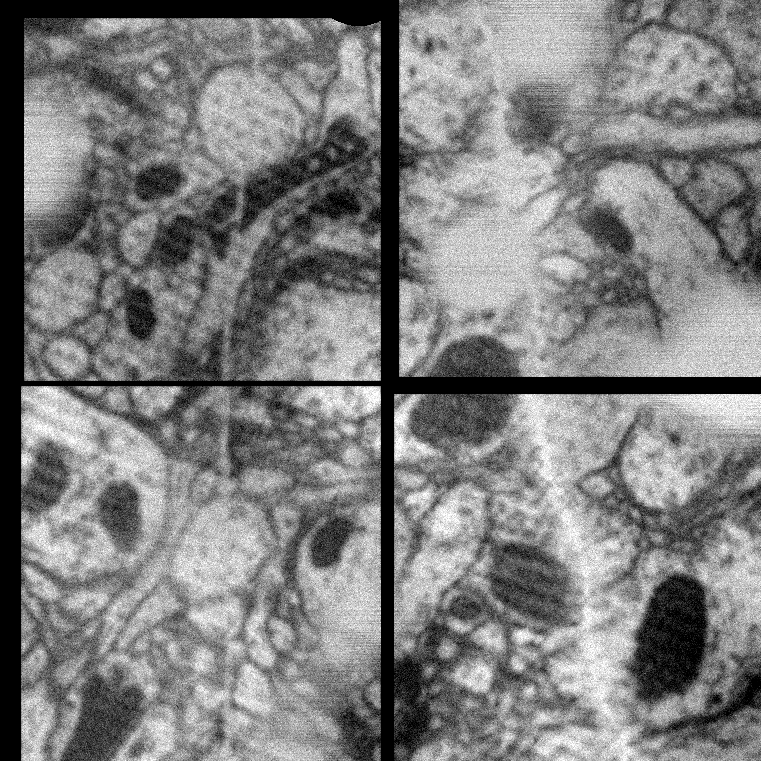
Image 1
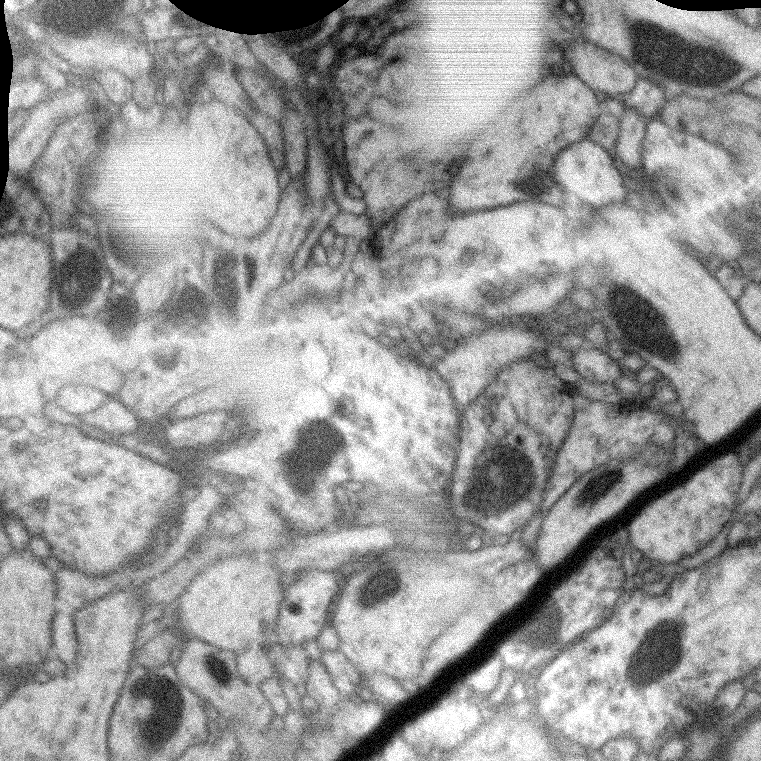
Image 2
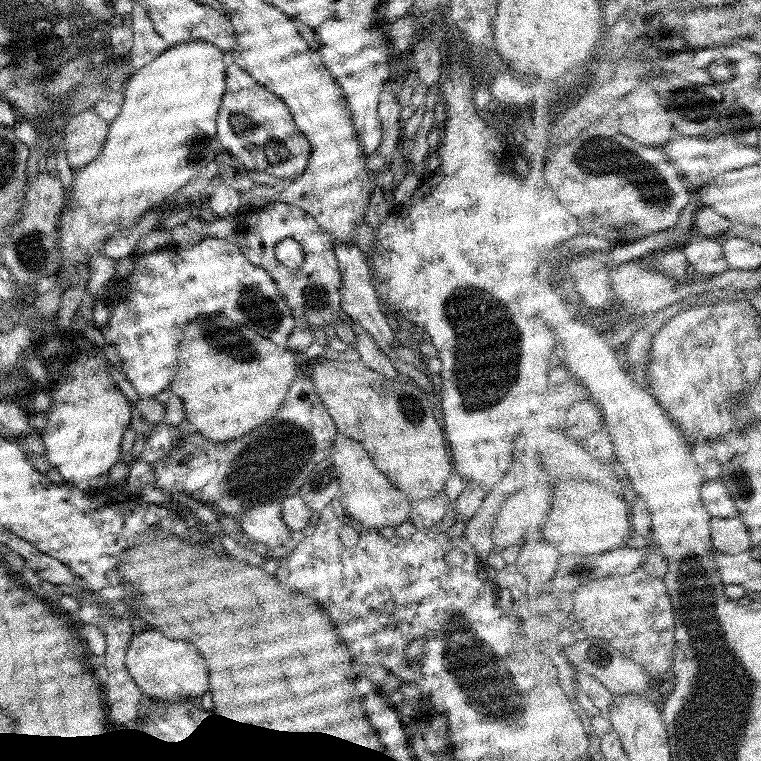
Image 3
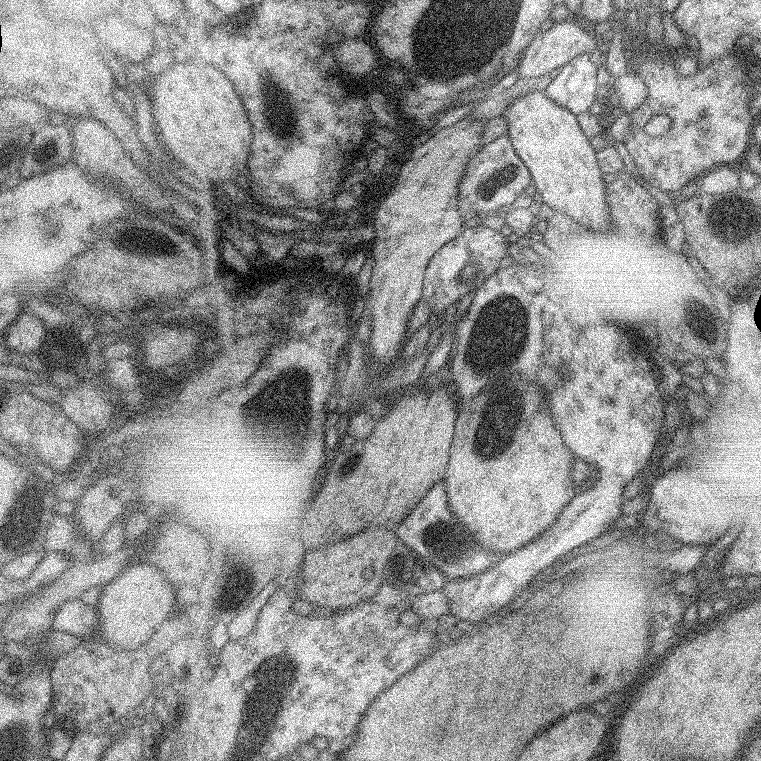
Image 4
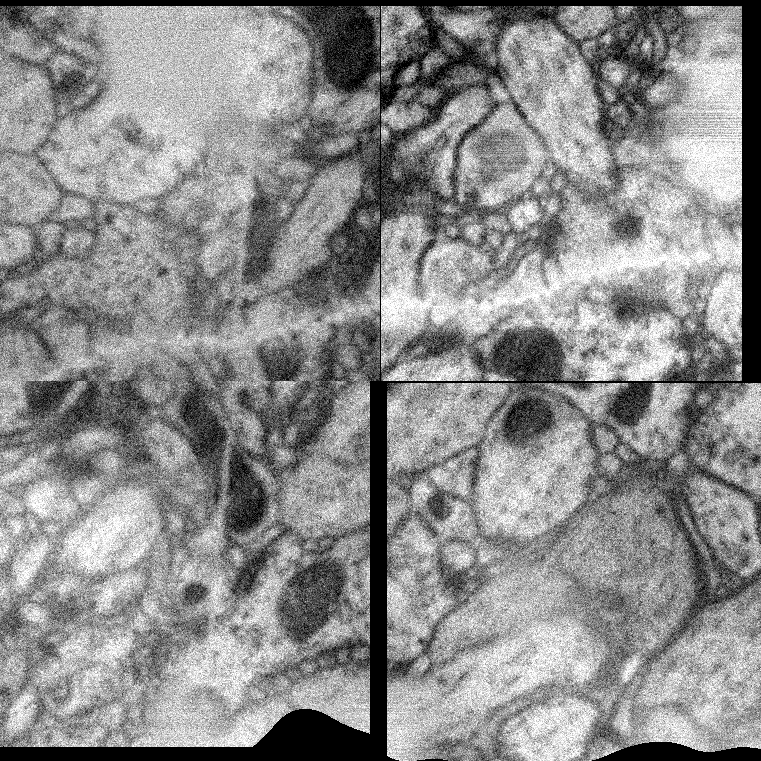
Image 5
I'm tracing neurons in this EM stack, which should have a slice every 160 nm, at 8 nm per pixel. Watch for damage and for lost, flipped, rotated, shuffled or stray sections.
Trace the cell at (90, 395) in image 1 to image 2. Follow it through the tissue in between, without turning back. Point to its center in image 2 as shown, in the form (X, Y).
(112, 418)

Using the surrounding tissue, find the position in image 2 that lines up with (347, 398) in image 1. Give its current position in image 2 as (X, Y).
(391, 474)

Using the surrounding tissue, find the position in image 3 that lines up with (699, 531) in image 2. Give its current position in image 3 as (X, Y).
(62, 430)

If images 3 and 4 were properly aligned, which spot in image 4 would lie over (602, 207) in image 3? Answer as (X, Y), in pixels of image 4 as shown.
(133, 292)

